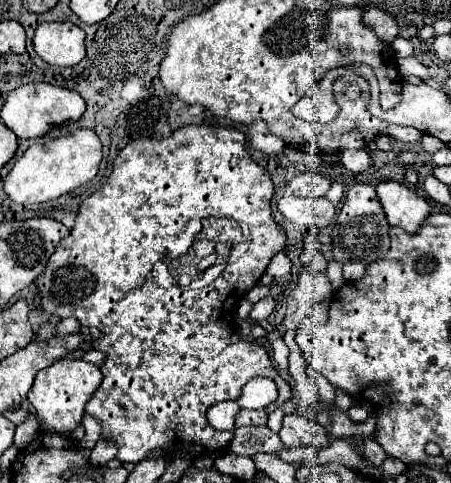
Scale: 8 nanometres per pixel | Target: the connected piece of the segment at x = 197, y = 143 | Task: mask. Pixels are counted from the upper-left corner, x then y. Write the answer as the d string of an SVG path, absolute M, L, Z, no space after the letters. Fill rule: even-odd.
M186 125L186 127L176 129L166 139L144 137L144 139L134 139L132 143L128 143L118 153L118 157L114 159L114 167L112 167L112 173L108 177L108 185L104 185L100 191L96 191L94 195L90 195L88 199L82 201L78 217L76 217L76 225L72 227L70 235L64 241L60 241L60 245L56 247L52 257L48 259L48 265L46 265L44 273L38 277L36 283L38 283L40 297L42 297L42 309L46 313L50 313L50 315L56 313L62 319L64 317L76 317L80 321L80 325L84 325L84 327L98 327L102 331L102 337L92 341L92 345L94 345L94 349L106 353L106 361L100 367L102 373L104 373L104 381L98 387L98 391L92 395L92 399L88 401L86 413L98 417L102 421L102 437L112 439L118 445L116 459L130 461L130 463L140 463L142 459L146 459L150 455L152 449L158 449L158 447L164 447L166 455L186 453L190 457L196 457L196 453L220 453L220 451L224 451L228 447L228 443L232 441L234 431L218 431L218 429L214 429L208 423L208 419L206 419L206 411L208 411L208 407L212 407L218 401L226 401L226 399L238 401L238 397L242 395L242 387L250 379L254 379L254 377L270 377L278 385L278 391L280 391L278 399L274 403L270 403L268 407L258 409L258 411L240 409L240 413L236 415L236 427L242 427L242 425L266 425L268 415L272 411L280 409L286 401L292 399L292 389L278 375L278 371L276 371L268 351L264 347L260 347L260 345L254 345L254 342L240 341L238 329L236 329L236 319L234 319L234 309L236 309L238 301L260 281L260 277L264 275L264 271L266 271L268 263L272 261L272 257L286 247L286 231L274 221L274 215L272 215L272 209L270 209L272 195L274 195L274 183L272 183L268 171L264 167L260 167L252 159L252 155L246 151L246 137L244 137L242 131L228 129L228 127L212 127L212 125ZM204 217L228 217L228 219L234 219L238 223L246 223L250 227L250 235L252 235L248 251L238 261L228 263L226 269L220 273L220 277L212 285L202 287L198 291L186 291L186 289L180 289L178 285L160 285L158 283L158 271L154 269L156 263L158 261L166 261L166 257L176 257L180 251L186 251L186 247L190 247L192 237L196 235L196 231L200 231L200 227L202 227L200 221Z

